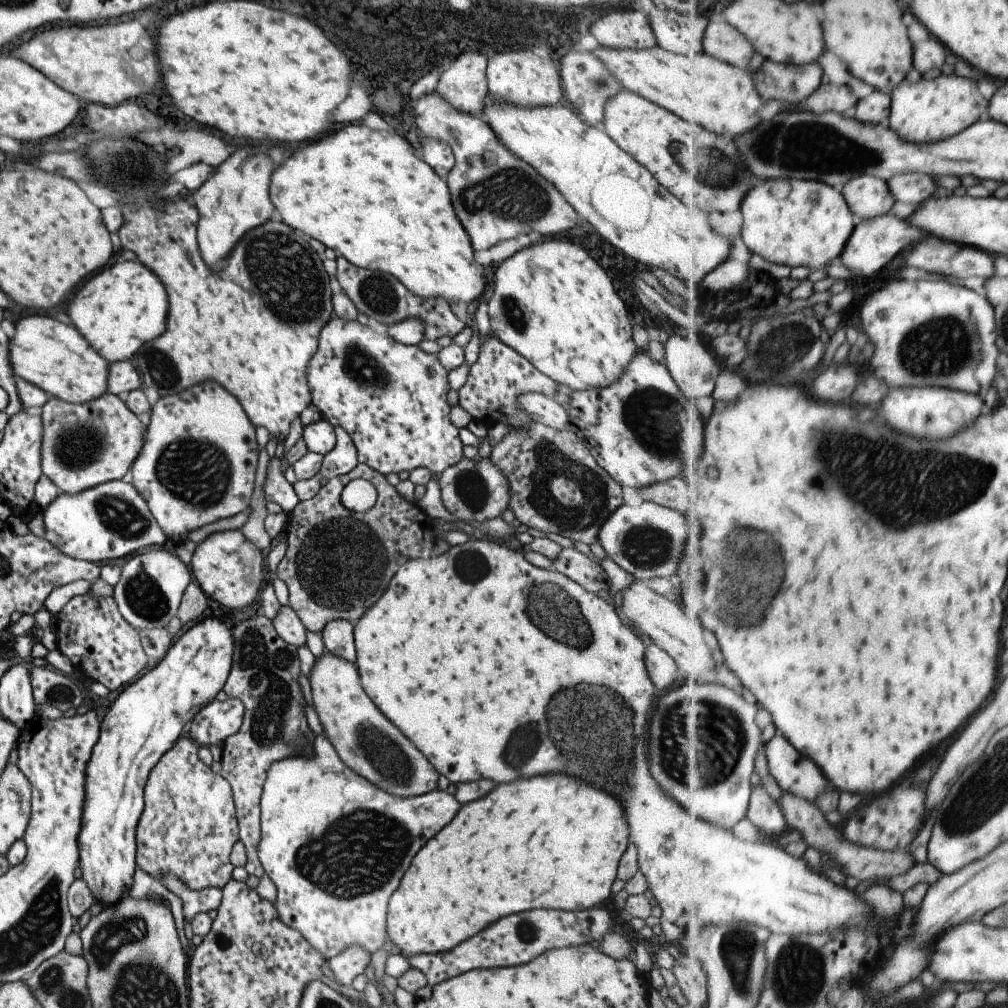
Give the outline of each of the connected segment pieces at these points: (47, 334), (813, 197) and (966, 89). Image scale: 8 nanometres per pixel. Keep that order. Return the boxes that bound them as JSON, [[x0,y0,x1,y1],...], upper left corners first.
[[9,316,109,404],[743,180,857,270],[889,75,990,145]]

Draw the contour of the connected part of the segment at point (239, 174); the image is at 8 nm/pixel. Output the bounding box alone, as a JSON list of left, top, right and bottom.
[191,146,274,268]

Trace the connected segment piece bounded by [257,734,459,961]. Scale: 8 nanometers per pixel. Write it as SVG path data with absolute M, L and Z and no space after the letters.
M323 734L314 736L312 746L313 756L303 754L289 756L289 758L277 760L271 766L268 766L259 802L260 838L259 844L257 844L257 860L259 860L259 866L263 868L263 874L267 875L276 889L273 908L275 908L275 918L279 920L279 924L289 926L291 930L295 930L311 946L311 950L317 950L326 961L341 954L343 950L347 950L351 946L361 946L367 954L372 954L381 948L384 943L386 938L387 900L393 894L393 890L397 888L397 884L399 884L403 872L407 870L411 858L417 854L417 850L424 846L433 834L437 834L455 816L455 812L459 810L459 804L455 801L454 796L438 789L409 798L391 796L385 790L379 790L377 786L371 786L371 782L367 782L365 778L361 778L347 769L347 766L344 766L343 762L339 760L333 746Z

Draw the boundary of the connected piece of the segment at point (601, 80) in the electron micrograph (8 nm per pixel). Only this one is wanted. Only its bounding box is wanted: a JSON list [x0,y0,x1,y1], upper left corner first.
[557,52,622,127]

